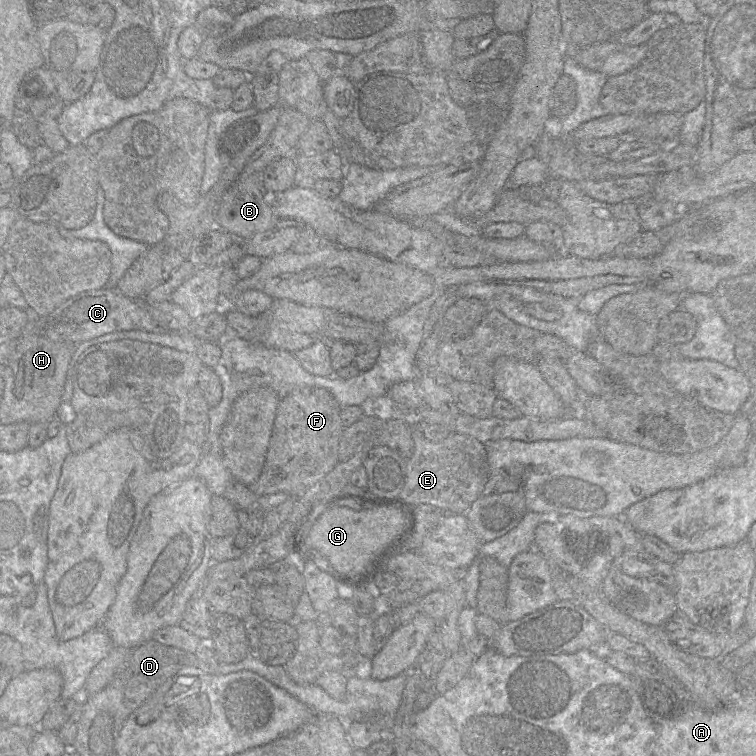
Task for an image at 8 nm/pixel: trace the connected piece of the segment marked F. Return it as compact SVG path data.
M299 388L281 399L277 411L265 465L258 480L249 485L258 496L286 492L290 496L302 496L316 482L329 474L339 462L338 453L345 429L341 419L342 407L334 396L324 388Z

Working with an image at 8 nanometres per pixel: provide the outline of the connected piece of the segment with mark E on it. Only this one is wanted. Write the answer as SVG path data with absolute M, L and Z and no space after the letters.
M407 417L412 429L414 451L407 460L405 486L400 497L416 505L429 504L465 514L482 493L490 474L485 443L472 436L452 432L445 440L434 443L417 429L416 419Z

